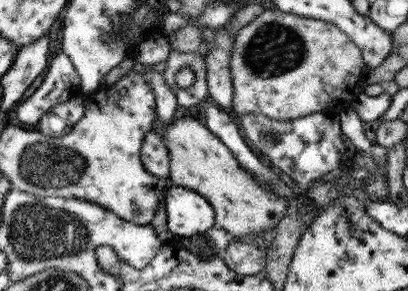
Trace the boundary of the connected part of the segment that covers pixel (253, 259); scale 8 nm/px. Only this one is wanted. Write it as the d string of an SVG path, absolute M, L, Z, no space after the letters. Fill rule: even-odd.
M233 241L221 254L224 264L240 275L263 274L263 265L266 262L266 253L248 242Z

